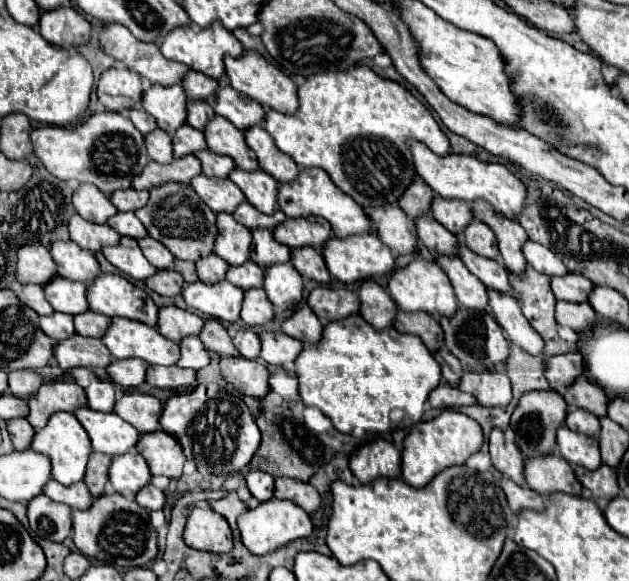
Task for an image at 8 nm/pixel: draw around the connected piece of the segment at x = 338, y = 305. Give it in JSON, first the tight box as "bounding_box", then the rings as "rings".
{"bounding_box":[308,287,360,325],"rings":[[[316,287],[308,295],[308,305],[324,325],[360,313],[358,295],[346,287]]]}

